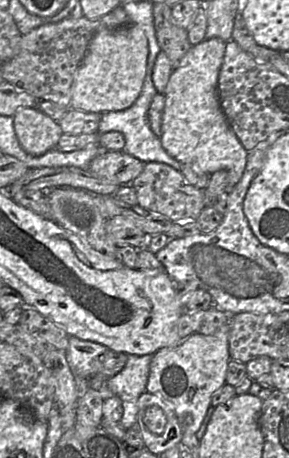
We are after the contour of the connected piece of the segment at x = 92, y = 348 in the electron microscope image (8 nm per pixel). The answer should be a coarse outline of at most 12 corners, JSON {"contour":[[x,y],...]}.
{"contour":[[69,336],[66,359],[73,376],[100,373],[108,349]]}

